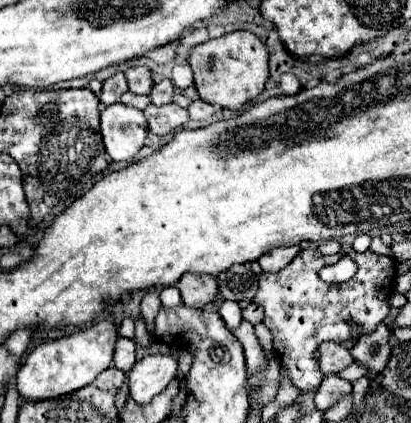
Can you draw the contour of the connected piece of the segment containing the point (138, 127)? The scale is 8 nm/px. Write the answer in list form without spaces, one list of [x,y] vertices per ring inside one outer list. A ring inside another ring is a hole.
[[[113,103],[101,111],[101,135],[105,151],[113,161],[131,161],[139,155],[149,133],[143,111]]]

